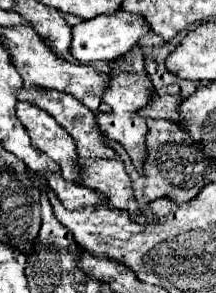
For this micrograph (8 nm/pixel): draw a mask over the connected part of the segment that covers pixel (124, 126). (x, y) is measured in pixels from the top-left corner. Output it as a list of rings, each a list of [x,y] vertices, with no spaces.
[[[135,46],[133,50],[129,50],[125,56],[123,56],[123,62],[117,60],[117,68],[111,68],[109,74],[111,74],[111,82],[109,82],[109,88],[103,96],[103,102],[111,108],[109,114],[101,112],[97,116],[97,124],[99,124],[99,130],[103,134],[107,134],[111,140],[117,140],[119,144],[123,144],[123,148],[129,152],[133,164],[137,166],[137,170],[141,170],[143,166],[143,160],[145,160],[145,134],[147,134],[147,124],[145,124],[145,118],[137,118],[135,112],[139,108],[143,108],[147,102],[149,102],[149,94],[153,92],[153,86],[151,86],[151,80],[145,72],[145,66],[143,66],[143,52],[139,46]]]

